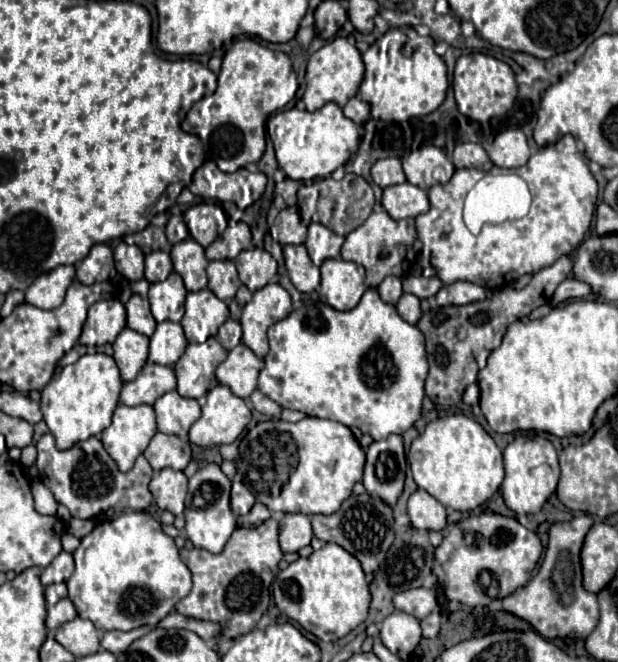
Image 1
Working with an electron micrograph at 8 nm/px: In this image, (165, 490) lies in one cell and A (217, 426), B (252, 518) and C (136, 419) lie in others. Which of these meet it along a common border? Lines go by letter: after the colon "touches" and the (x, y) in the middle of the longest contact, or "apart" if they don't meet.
A: apart
B: apart
C: apart

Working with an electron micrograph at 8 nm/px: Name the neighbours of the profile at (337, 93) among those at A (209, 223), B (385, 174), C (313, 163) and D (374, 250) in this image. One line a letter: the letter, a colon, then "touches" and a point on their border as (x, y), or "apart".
A: apart
B: apart
C: touches (322, 106)
D: apart

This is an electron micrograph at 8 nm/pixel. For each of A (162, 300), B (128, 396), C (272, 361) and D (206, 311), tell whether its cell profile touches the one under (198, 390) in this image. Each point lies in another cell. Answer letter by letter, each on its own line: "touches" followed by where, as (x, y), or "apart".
A: apart
B: touches (175, 376)
C: apart
D: touches (202, 342)

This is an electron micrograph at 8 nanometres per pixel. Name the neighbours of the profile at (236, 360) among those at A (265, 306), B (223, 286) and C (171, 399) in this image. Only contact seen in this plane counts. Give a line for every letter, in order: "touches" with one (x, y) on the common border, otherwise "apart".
A: touches (251, 350)
B: apart
C: apart

